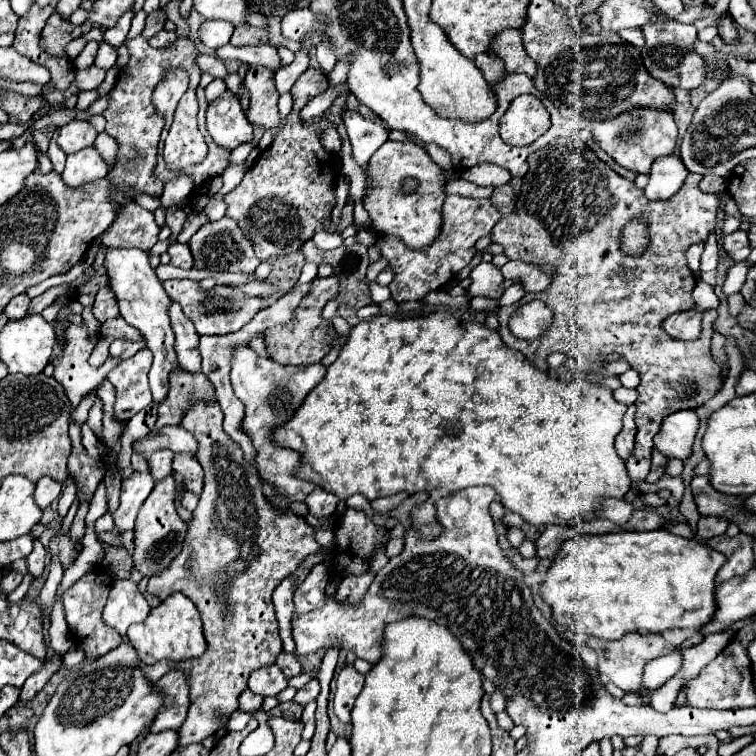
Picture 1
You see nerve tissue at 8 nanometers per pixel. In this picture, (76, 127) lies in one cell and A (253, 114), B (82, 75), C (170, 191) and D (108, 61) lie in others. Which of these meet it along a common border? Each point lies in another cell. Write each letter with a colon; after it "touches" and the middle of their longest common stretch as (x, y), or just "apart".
A: apart
B: apart
C: apart
D: apart

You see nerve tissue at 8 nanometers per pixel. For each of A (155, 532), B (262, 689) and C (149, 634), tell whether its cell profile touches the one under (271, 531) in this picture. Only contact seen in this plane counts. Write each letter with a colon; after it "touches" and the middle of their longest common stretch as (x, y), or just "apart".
A: touches (176, 555)
B: touches (256, 669)
C: touches (202, 632)

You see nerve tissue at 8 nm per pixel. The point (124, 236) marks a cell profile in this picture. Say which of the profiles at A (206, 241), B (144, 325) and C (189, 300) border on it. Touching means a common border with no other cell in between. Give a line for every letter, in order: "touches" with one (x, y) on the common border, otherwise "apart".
A: apart
B: touches (128, 247)
C: apart

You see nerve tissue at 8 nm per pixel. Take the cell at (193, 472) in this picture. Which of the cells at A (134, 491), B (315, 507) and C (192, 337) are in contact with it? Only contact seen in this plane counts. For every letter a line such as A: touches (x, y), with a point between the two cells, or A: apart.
A: apart
B: apart
C: apart

